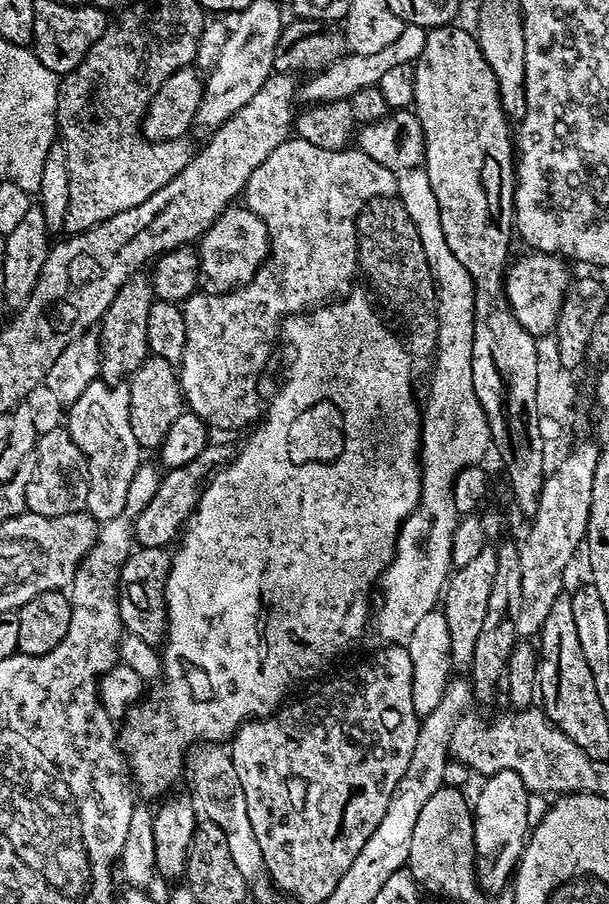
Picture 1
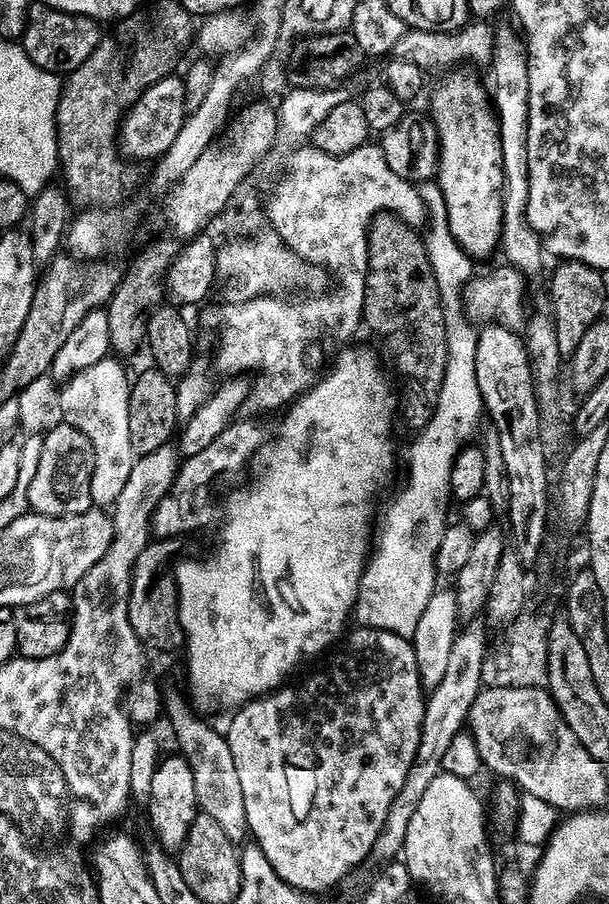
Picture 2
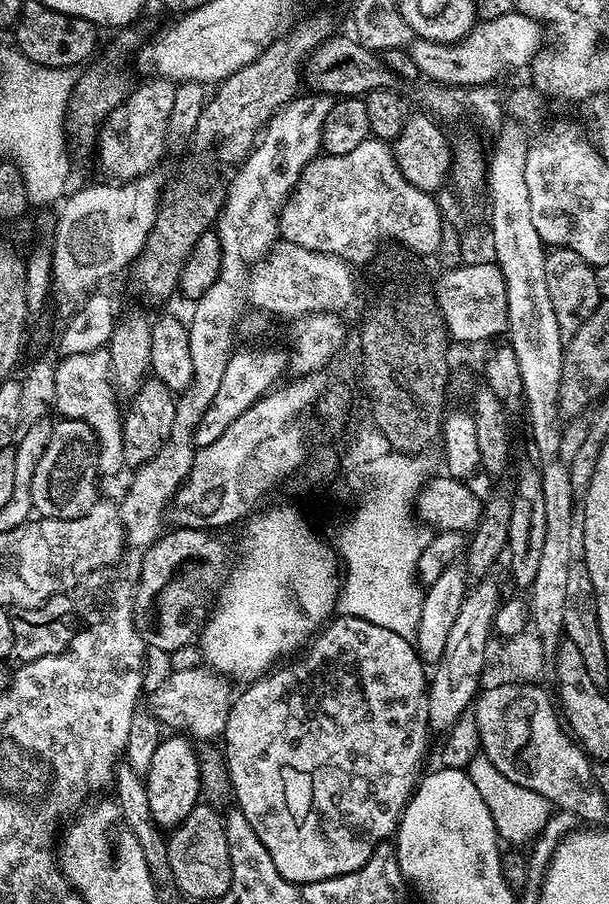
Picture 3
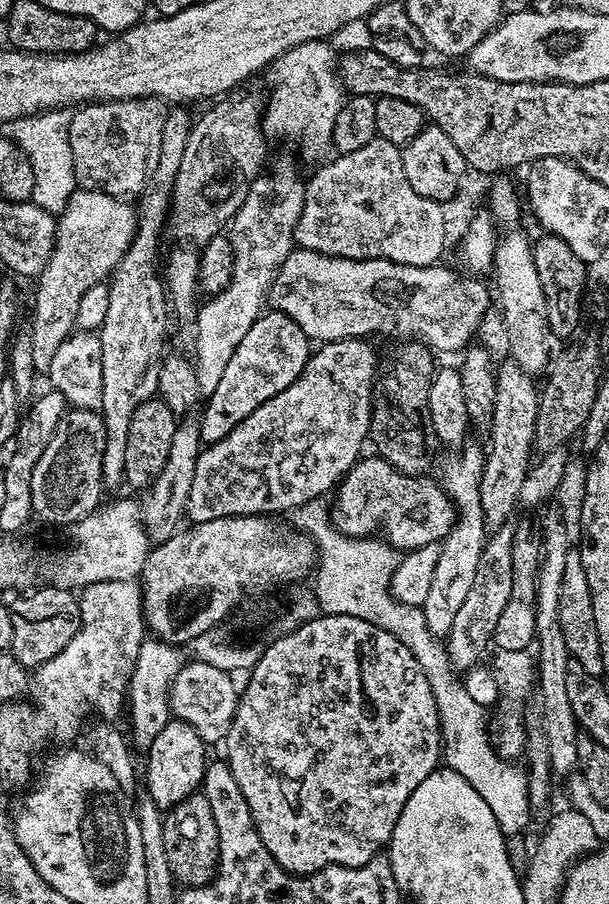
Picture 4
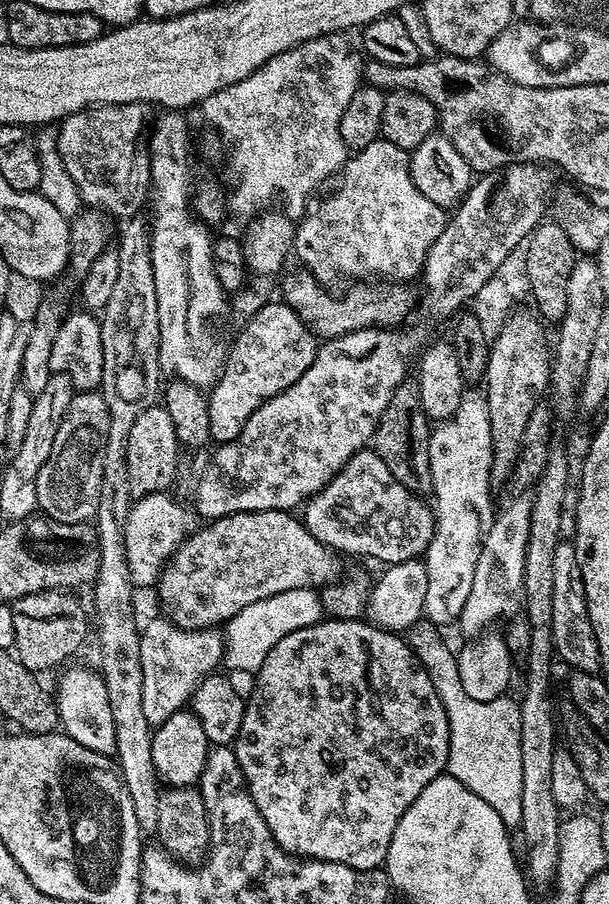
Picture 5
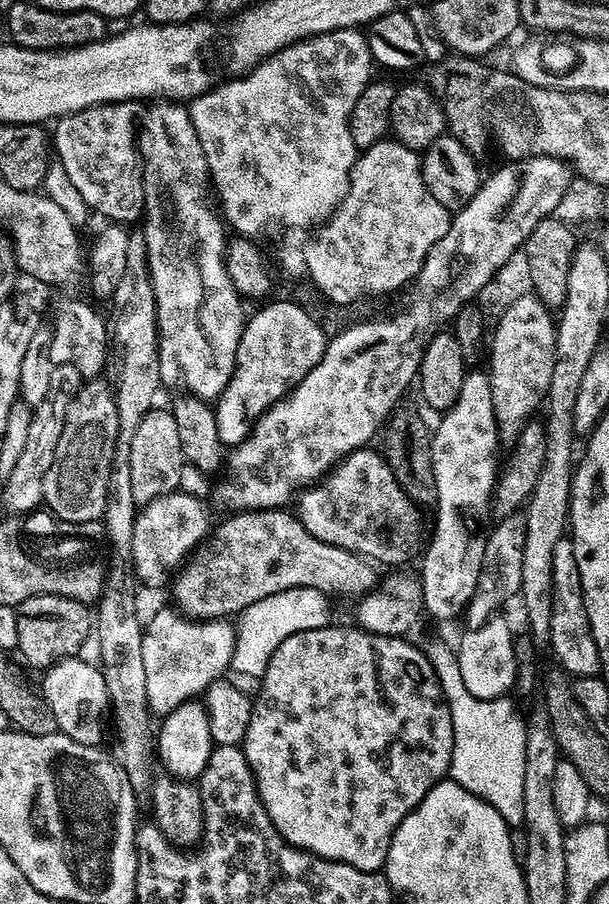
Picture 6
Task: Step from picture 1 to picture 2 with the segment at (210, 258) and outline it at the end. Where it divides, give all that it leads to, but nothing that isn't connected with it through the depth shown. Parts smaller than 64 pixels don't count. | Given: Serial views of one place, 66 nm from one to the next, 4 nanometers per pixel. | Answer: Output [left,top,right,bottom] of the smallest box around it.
[216,230,318,297]

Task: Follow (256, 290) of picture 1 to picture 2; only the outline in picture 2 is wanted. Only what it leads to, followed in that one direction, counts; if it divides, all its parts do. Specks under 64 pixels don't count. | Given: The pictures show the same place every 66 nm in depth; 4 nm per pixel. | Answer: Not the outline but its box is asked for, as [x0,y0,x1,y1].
[216,142,426,418]

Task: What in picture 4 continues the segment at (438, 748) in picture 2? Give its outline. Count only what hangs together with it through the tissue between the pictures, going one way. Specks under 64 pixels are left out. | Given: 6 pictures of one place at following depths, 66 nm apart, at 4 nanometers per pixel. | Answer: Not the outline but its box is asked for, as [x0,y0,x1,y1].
[445,523,513,674]

